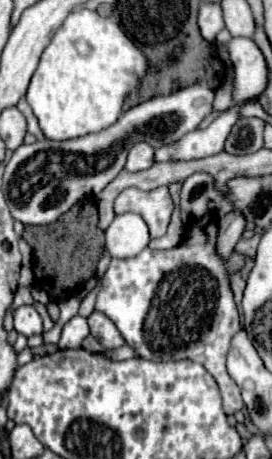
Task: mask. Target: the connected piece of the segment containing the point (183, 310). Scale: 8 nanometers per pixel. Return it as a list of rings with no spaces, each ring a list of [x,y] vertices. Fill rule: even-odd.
[[[204,214],[200,220],[192,224],[188,230],[188,236],[172,248],[172,250],[142,250],[136,258],[112,258],[108,270],[102,276],[100,282],[100,292],[96,296],[96,312],[102,312],[108,316],[128,346],[136,350],[136,354],[144,360],[192,360],[202,364],[218,382],[222,402],[224,402],[224,412],[234,414],[240,410],[242,398],[240,398],[240,388],[234,384],[230,374],[226,372],[226,354],[230,348],[232,336],[240,330],[240,318],[238,318],[238,308],[234,302],[234,294],[230,290],[230,276],[238,272],[244,266],[244,254],[242,252],[232,252],[226,260],[218,256],[216,252],[218,244],[218,224],[214,214]]]

